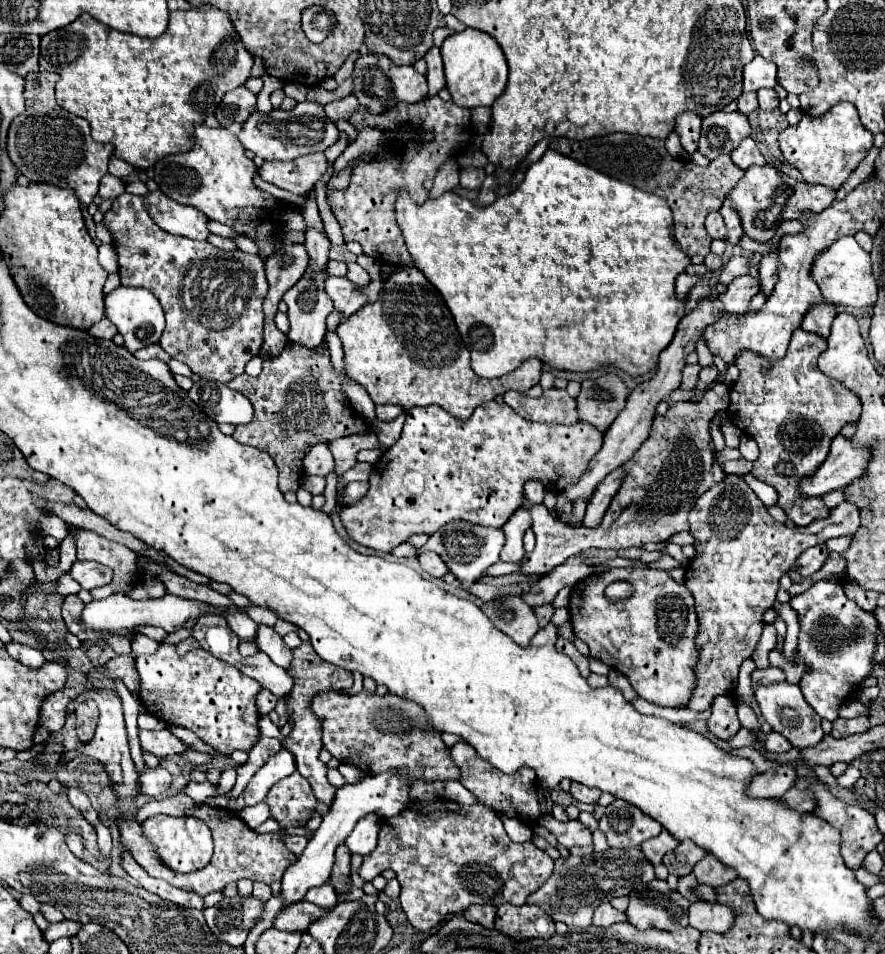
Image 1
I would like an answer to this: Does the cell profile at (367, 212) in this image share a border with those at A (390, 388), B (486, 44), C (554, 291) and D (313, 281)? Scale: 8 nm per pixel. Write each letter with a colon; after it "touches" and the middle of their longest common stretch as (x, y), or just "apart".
A: touches (405, 266)
B: touches (460, 105)
C: touches (400, 227)
D: apart

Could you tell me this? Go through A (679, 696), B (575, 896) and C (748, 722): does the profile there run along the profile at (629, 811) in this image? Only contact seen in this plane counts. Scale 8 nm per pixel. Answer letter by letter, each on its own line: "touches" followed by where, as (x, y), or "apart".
A: apart
B: touches (624, 847)
C: apart

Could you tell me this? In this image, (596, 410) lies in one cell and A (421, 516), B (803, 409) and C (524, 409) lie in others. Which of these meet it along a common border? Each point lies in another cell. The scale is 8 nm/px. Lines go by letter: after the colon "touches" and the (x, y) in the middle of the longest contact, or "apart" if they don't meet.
A: touches (591, 425)
B: apart
C: touches (576, 409)

